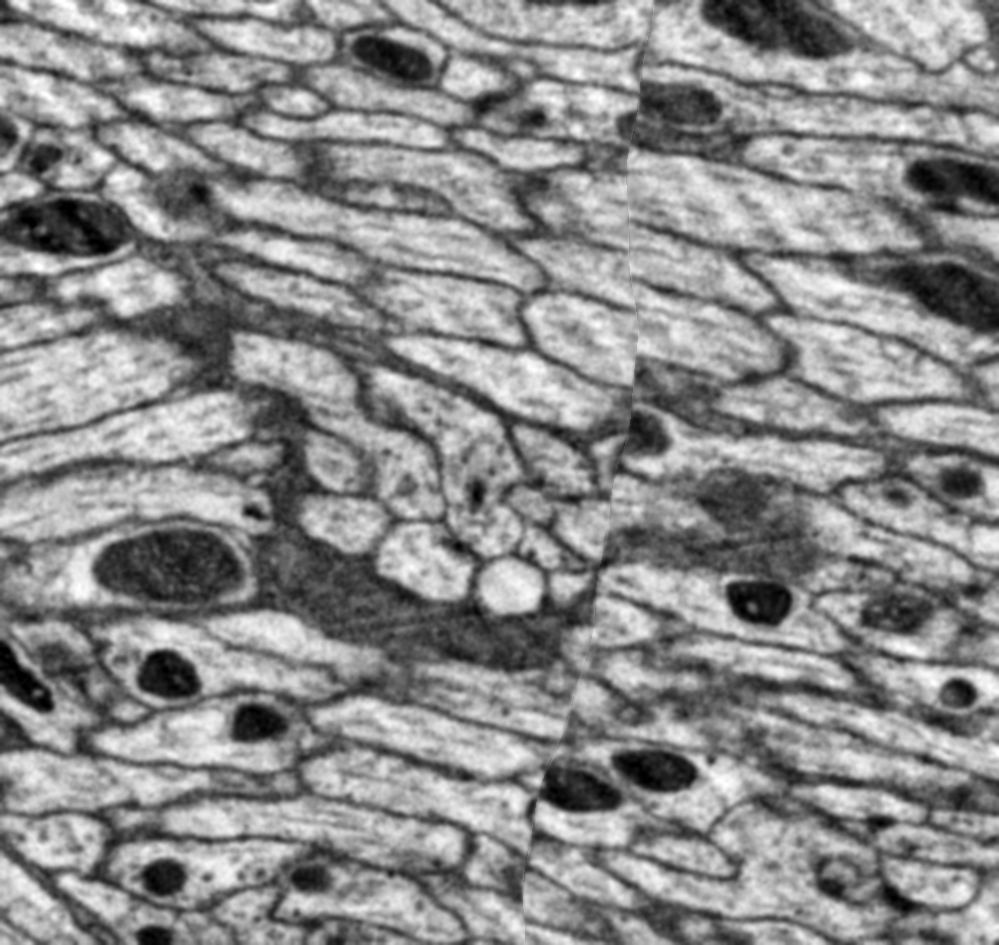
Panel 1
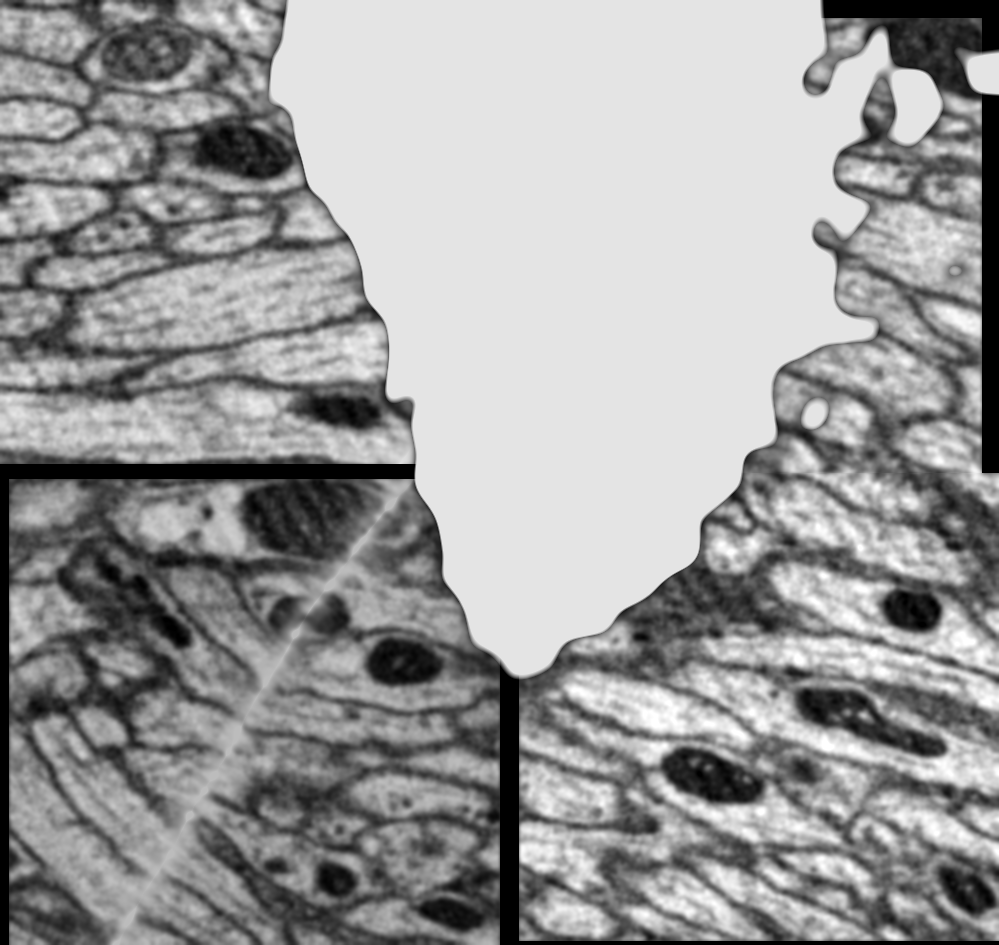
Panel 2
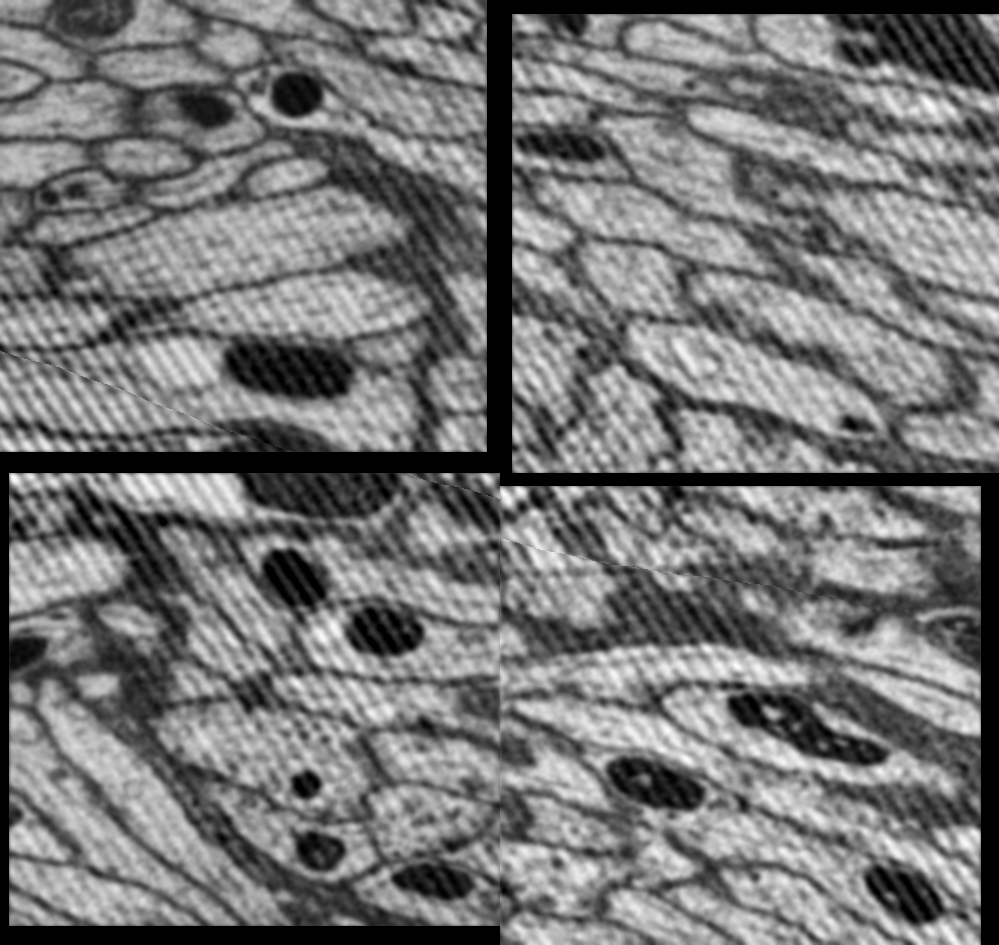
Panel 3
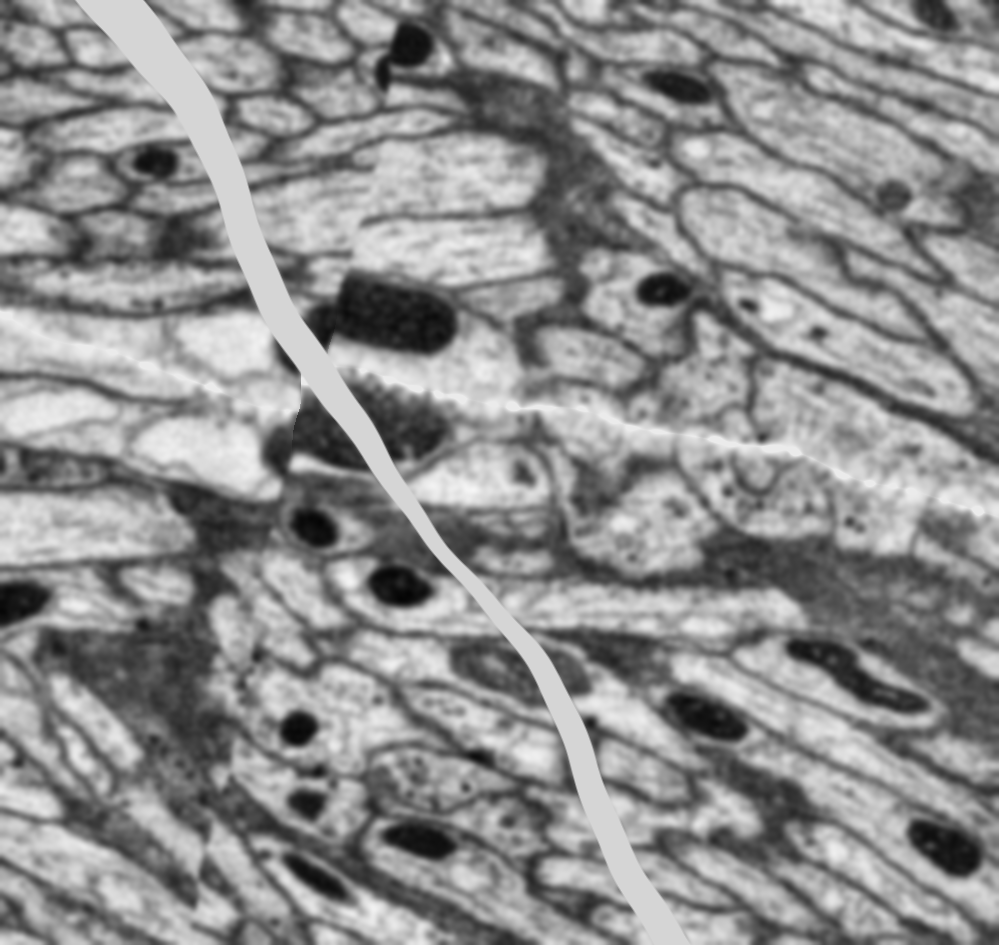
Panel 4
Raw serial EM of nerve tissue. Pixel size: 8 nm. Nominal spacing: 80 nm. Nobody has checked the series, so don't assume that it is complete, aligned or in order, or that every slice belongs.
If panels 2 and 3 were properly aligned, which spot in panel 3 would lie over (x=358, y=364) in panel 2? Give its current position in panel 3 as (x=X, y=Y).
(x=303, y=321)

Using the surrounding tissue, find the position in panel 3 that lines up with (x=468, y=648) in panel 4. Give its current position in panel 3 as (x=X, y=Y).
(x=463, y=690)

